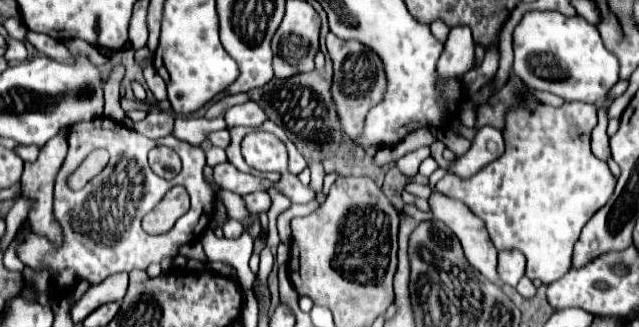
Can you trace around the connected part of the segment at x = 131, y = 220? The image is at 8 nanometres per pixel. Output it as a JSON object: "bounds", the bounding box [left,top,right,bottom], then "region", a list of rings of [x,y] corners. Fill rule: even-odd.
{"bounds":[17,116,215,290],"region":[[[105,116],[95,118],[91,122],[73,124],[69,128],[69,154],[55,178],[55,202],[53,202],[53,214],[63,228],[65,242],[61,248],[53,248],[45,238],[29,232],[27,240],[19,246],[17,254],[27,266],[39,268],[41,262],[45,262],[45,266],[49,266],[51,272],[57,274],[57,280],[63,290],[73,288],[81,278],[87,278],[91,284],[99,284],[107,276],[117,272],[131,272],[135,268],[147,270],[151,262],[161,262],[161,258],[173,256],[179,246],[199,240],[205,228],[209,226],[211,216],[215,212],[215,190],[205,180],[203,168],[205,168],[205,152],[173,136],[151,140],[143,134],[129,132],[121,122],[109,120]],[[161,144],[173,148],[183,162],[181,174],[177,174],[173,180],[163,180],[149,172],[147,154],[151,148]],[[99,148],[105,148],[111,154],[109,168],[93,178],[99,180],[99,184],[93,184],[89,180],[87,188],[71,190],[67,182],[69,176],[77,170],[77,166],[85,160],[89,152]],[[177,184],[185,186],[191,196],[189,212],[181,216],[169,232],[161,236],[147,234],[141,228],[141,218],[147,212],[151,212],[161,202],[161,198]]]}

